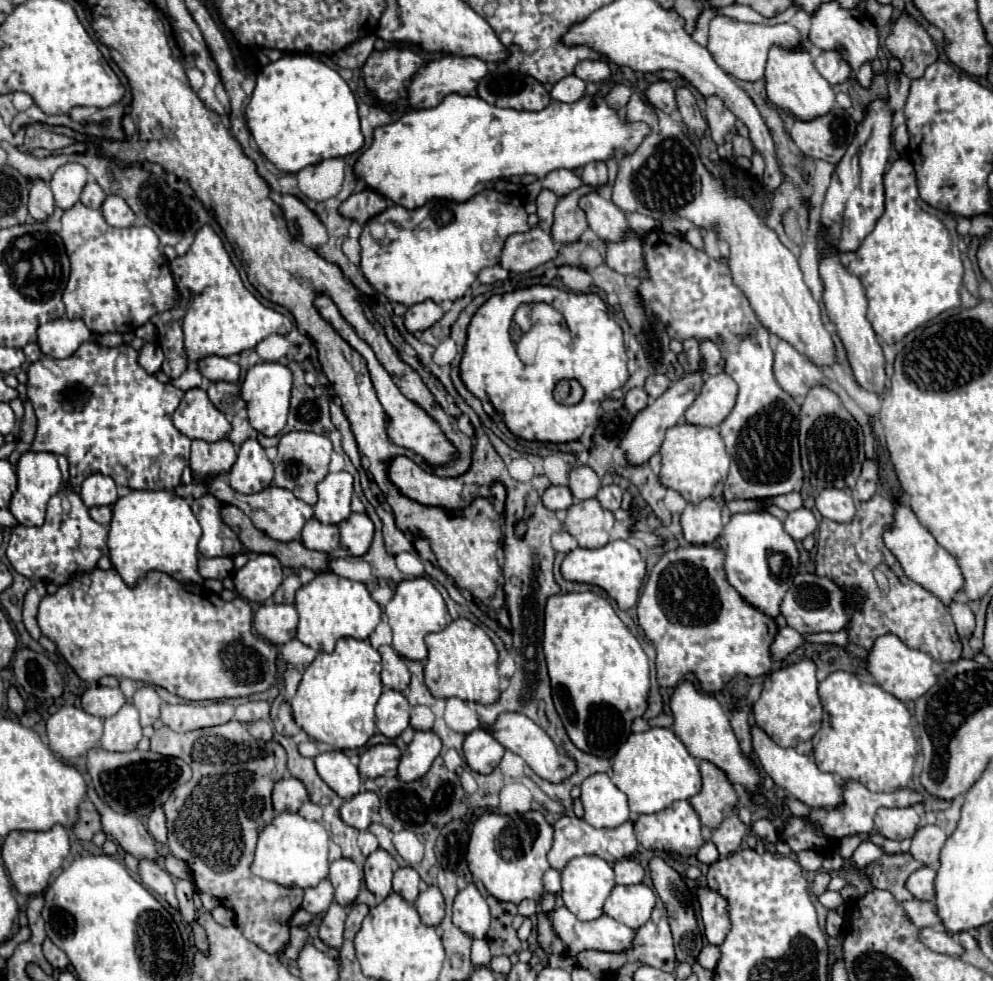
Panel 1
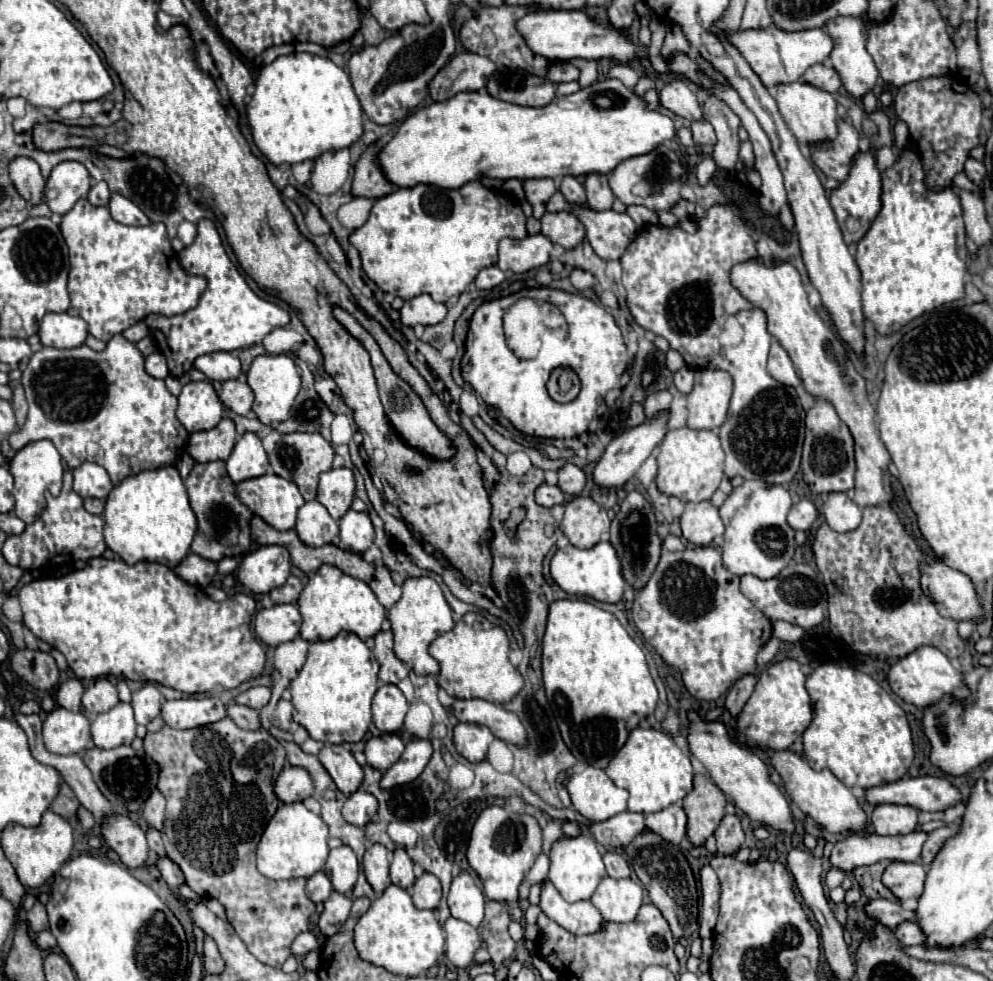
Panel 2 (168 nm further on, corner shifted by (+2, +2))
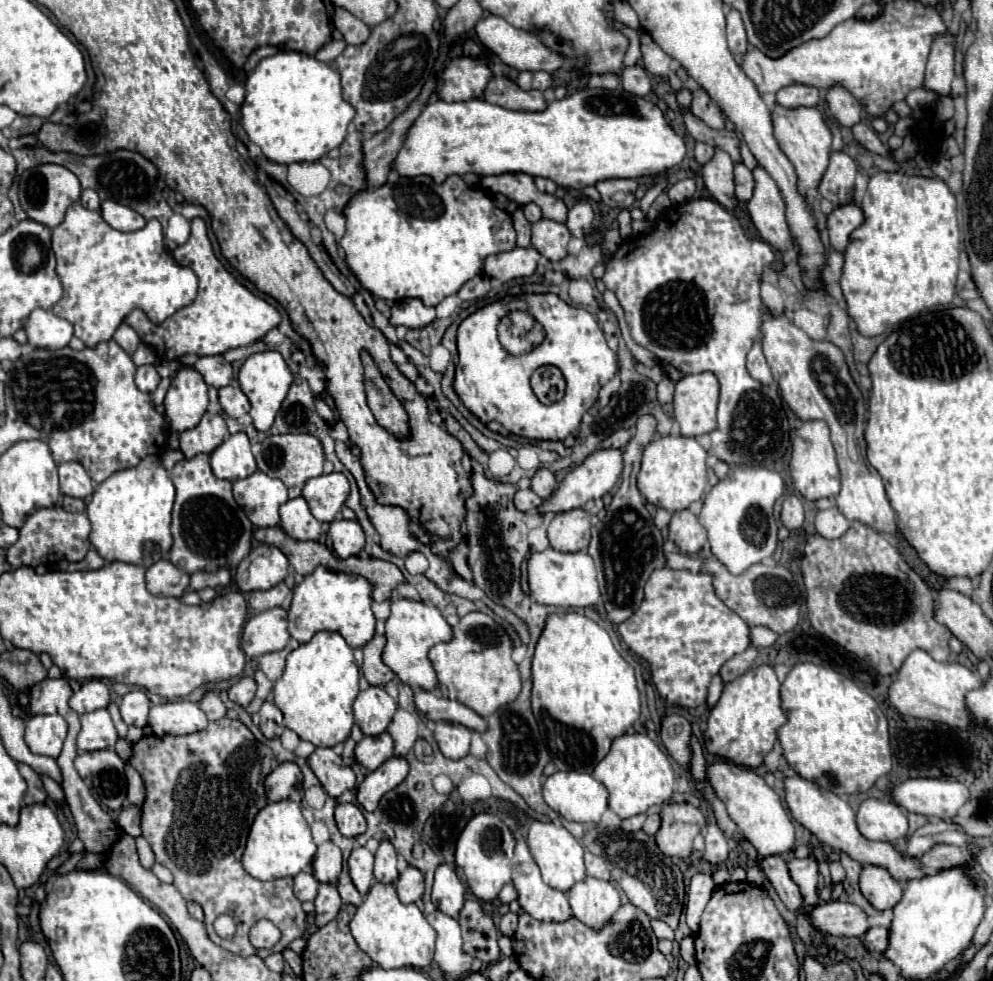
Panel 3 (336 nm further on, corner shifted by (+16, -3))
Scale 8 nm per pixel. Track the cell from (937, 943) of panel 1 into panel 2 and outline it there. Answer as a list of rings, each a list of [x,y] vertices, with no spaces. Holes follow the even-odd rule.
[[[916,920],[912,922],[902,922],[896,928],[896,938],[904,944],[904,946],[918,946],[918,944],[926,944],[926,936],[922,932],[922,928],[918,926]]]

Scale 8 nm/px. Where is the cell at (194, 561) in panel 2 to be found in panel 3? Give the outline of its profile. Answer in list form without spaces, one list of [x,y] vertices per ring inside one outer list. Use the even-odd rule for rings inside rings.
[[[160,559],[146,569],[146,585],[152,595],[182,597],[182,593],[188,589],[188,581],[190,575],[180,571],[166,559]]]

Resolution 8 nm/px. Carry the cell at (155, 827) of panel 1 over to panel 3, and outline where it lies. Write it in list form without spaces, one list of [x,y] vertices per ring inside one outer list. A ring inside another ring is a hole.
[[[126,763],[126,777],[128,777],[128,801],[140,807],[144,801],[144,783],[140,773],[130,763]]]

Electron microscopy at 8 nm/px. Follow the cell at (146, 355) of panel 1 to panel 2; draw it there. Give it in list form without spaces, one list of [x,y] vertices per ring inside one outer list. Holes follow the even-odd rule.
[[[152,352],[150,356],[146,356],[146,372],[150,372],[150,376],[154,378],[166,378],[168,376],[166,358],[160,352]]]

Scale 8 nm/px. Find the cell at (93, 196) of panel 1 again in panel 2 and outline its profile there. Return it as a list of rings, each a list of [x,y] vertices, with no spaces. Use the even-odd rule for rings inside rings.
[[[96,182],[90,192],[88,192],[88,202],[94,206],[108,206],[110,200],[110,190],[106,182]]]

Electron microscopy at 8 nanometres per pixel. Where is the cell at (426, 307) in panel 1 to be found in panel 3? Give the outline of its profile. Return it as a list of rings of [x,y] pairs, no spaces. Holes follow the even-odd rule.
[[[402,299],[394,303],[390,323],[394,327],[404,325],[408,329],[420,329],[430,325],[434,319],[436,319],[434,307],[426,307],[420,299]]]

